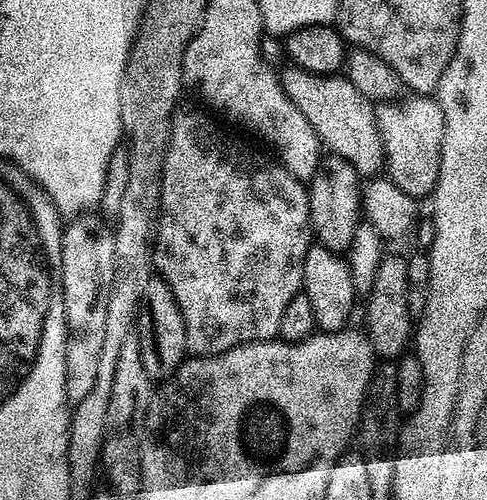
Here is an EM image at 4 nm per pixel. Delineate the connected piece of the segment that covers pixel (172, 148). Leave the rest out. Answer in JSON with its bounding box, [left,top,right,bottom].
[154,109,312,355]

